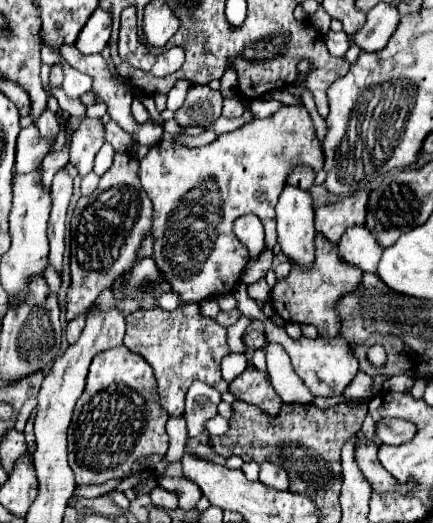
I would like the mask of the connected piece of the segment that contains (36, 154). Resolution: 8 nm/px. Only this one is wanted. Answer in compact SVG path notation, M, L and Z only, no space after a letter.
M22 128L16 142L16 174L34 172L50 148L52 144L44 144L36 128Z

